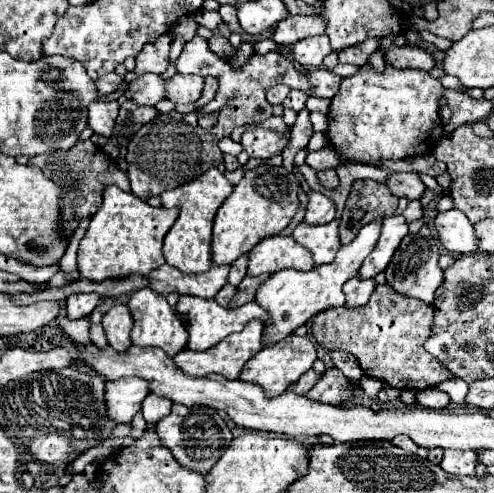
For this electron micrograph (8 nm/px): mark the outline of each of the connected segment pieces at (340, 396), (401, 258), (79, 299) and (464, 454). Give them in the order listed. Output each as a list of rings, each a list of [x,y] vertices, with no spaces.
[[[333,367],[323,373],[319,383],[311,391],[307,391],[305,397],[327,405],[341,405],[343,401],[347,401],[347,397],[353,397],[353,393],[355,391],[349,387],[349,379],[337,367]]]
[[[431,223],[423,225],[421,231],[415,233],[415,235],[405,235],[399,249],[395,251],[395,255],[391,259],[391,263],[385,269],[387,285],[393,287],[401,295],[415,297],[415,299],[431,305],[437,287],[443,283],[443,271],[437,265],[439,247],[441,247],[441,243],[439,243],[439,239],[435,235],[435,227]]]
[[[89,293],[89,295],[71,295],[67,297],[67,307],[65,313],[69,319],[83,319],[91,315],[91,311],[97,307],[99,295]]]
[[[447,449],[441,461],[441,469],[453,475],[475,475],[477,453],[475,451],[455,451]]]

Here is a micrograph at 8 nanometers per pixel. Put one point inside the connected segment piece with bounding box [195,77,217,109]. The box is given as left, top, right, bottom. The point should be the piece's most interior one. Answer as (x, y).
(210, 89)

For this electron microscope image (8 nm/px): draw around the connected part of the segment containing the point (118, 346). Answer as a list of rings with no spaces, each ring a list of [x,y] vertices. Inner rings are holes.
[[[113,305],[101,321],[103,329],[105,329],[105,337],[109,341],[111,347],[115,347],[115,351],[123,353],[131,347],[129,343],[129,331],[133,327],[133,319],[131,313],[125,305]]]

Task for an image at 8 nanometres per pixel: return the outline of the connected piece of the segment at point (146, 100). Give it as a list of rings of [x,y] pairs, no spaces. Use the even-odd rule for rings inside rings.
[[[141,75],[131,81],[125,97],[137,105],[157,105],[163,99],[163,75]]]

